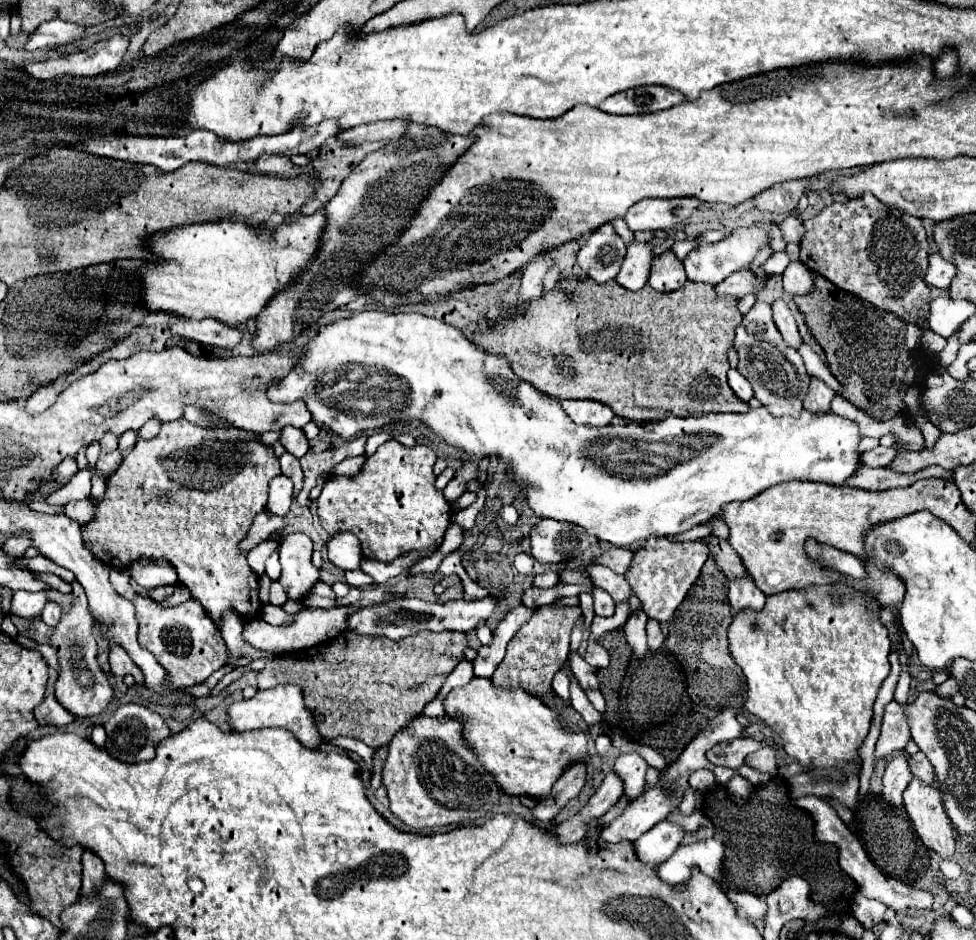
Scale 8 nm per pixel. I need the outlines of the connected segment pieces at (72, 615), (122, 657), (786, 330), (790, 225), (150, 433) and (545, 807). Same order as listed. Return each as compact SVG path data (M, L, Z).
M74 582L72 585L72 608L66 610L56 624L52 636L50 636L50 646L58 654L58 680L54 684L56 688L56 700L68 708L78 718L86 716L96 716L100 714L112 700L114 690L108 682L106 672L100 668L96 654L98 654L98 644L96 644L96 622L92 620L92 614L88 612L88 598L84 596L84 588Z
M110 642L110 668L118 676L132 674L136 684L144 686L144 674L140 672L140 668L136 668L136 664L132 664L132 658L128 656L128 652L124 652L124 648L120 648L120 644L116 642Z
M778 300L778 302L772 304L772 310L774 310L776 326L778 326L778 330L780 330L782 338L784 338L784 342L786 342L790 348L798 350L798 348L804 344L804 340L800 338L800 332L798 332L798 328L796 328L796 320L794 320L790 308L786 306L786 302Z
M796 216L784 218L784 220L778 224L778 228L782 230L782 236L784 236L786 244L790 244L790 242L798 244L798 242L804 238L804 232L806 232L804 222L802 222L800 218L796 218Z
M150 418L150 420L148 420L148 422L146 422L142 428L140 428L138 436L140 436L140 438L154 438L154 436L158 434L160 426L162 426L160 418Z
M538 800L538 804L536 804L536 808L532 810L534 812L534 818L536 820L540 820L540 822L550 822L550 820L554 820L554 806L550 806L550 804L546 804L546 800Z

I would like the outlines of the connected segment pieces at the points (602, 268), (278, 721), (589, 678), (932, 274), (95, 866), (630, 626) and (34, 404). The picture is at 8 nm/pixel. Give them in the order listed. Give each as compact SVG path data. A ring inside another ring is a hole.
M608 222L588 236L586 244L578 252L578 264L592 280L602 284L616 278L624 256L626 244Z
M274 686L270 690L258 690L254 698L250 700L240 700L234 702L228 708L228 724L232 730L256 730L256 728L284 728L288 732L292 732L304 746L308 748L316 748L322 738L316 730L314 718L310 716L310 712L304 708L304 700L302 700L302 690L298 686Z
M570 652L570 668L572 668L576 680L580 682L580 686L584 690L586 688L598 688L600 686L594 668L580 656L580 652Z
M940 252L930 256L930 268L926 272L926 282L936 288L948 288L956 276L956 266L948 260L942 260Z
M84 850L82 854L82 866L84 866L84 876L82 876L82 894L94 894L96 888L100 888L102 880L106 878L104 862L92 854L92 850Z
M634 612L632 620L624 624L626 640L630 642L636 658L640 658L646 652L646 622L648 622L648 616L644 612Z
M54 382L44 384L44 386L40 386L40 388L28 398L28 402L26 402L28 412L32 412L32 414L44 412L48 406L52 406L52 404L56 402L56 398L58 398L58 390L56 390Z

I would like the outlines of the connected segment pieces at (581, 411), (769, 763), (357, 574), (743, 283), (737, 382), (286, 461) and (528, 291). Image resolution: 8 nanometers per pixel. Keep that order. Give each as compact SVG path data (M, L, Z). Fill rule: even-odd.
M562 400L562 408L576 424L606 426L614 418L612 408L594 400Z
M764 746L762 750L758 750L758 752L754 752L754 754L747 756L745 763L761 772L771 773L773 776L776 776L778 773L776 758L774 758L774 750L768 748L768 746Z
M348 570L346 572L346 582L348 584L370 584L374 580L368 574L364 574L362 570Z
M738 270L734 274L730 274L726 280L722 280L720 284L716 284L716 294L718 296L736 296L738 300L748 296L748 294L754 294L756 292L756 284L762 284L766 286L768 284L768 276L764 278L758 278L754 276L750 270Z
M736 368L728 370L728 384L730 384L730 388L736 392L736 396L740 400L748 402L752 398L752 386L750 386L750 382Z
M284 452L280 456L280 466L282 466L282 474L286 474L292 482L294 482L294 498L302 492L302 486L304 486L304 472L300 468L300 462L296 456Z
M542 252L526 266L520 286L520 298L518 298L520 302L528 302L542 294L542 280L552 266L554 266L554 258L550 256L550 252Z

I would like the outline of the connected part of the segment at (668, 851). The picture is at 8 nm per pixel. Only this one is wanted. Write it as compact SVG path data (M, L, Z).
M662 820L660 824L644 832L644 836L640 836L634 842L634 848L642 862L646 862L648 866L658 866L674 854L682 838L684 838L684 828L680 824Z

